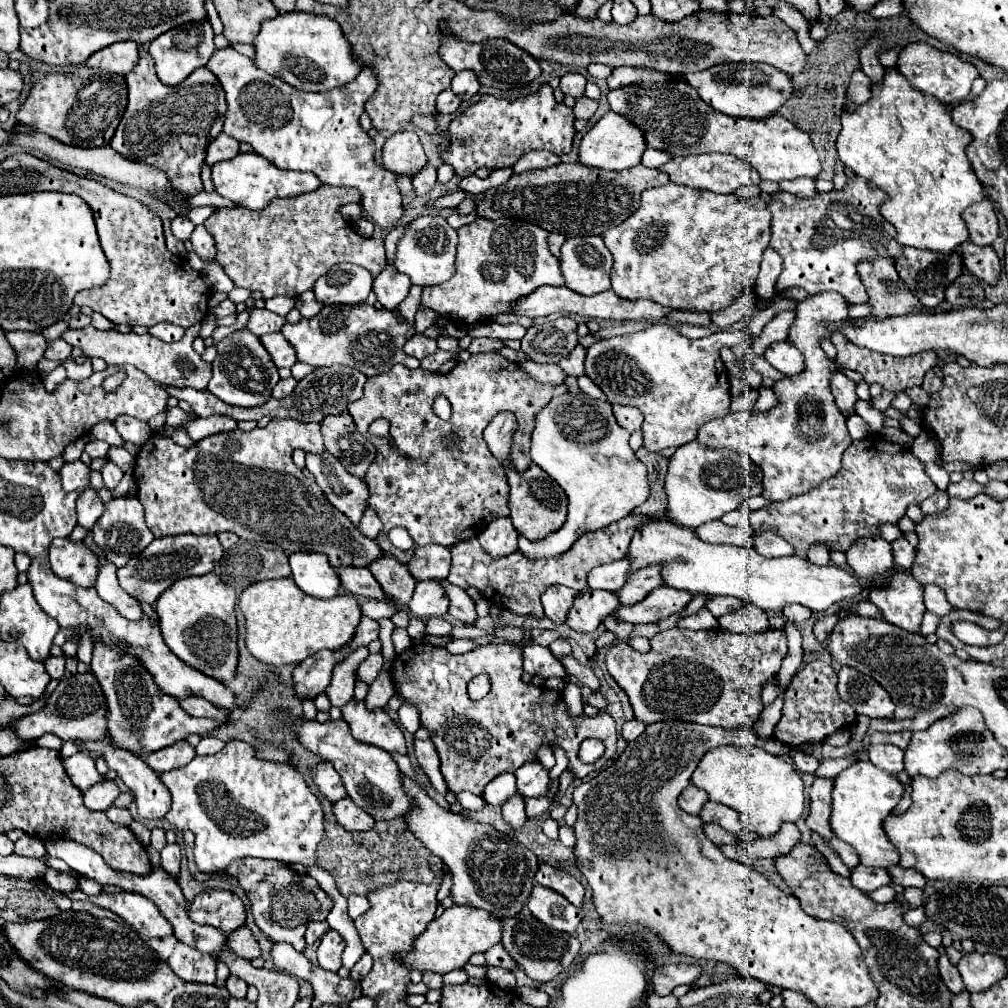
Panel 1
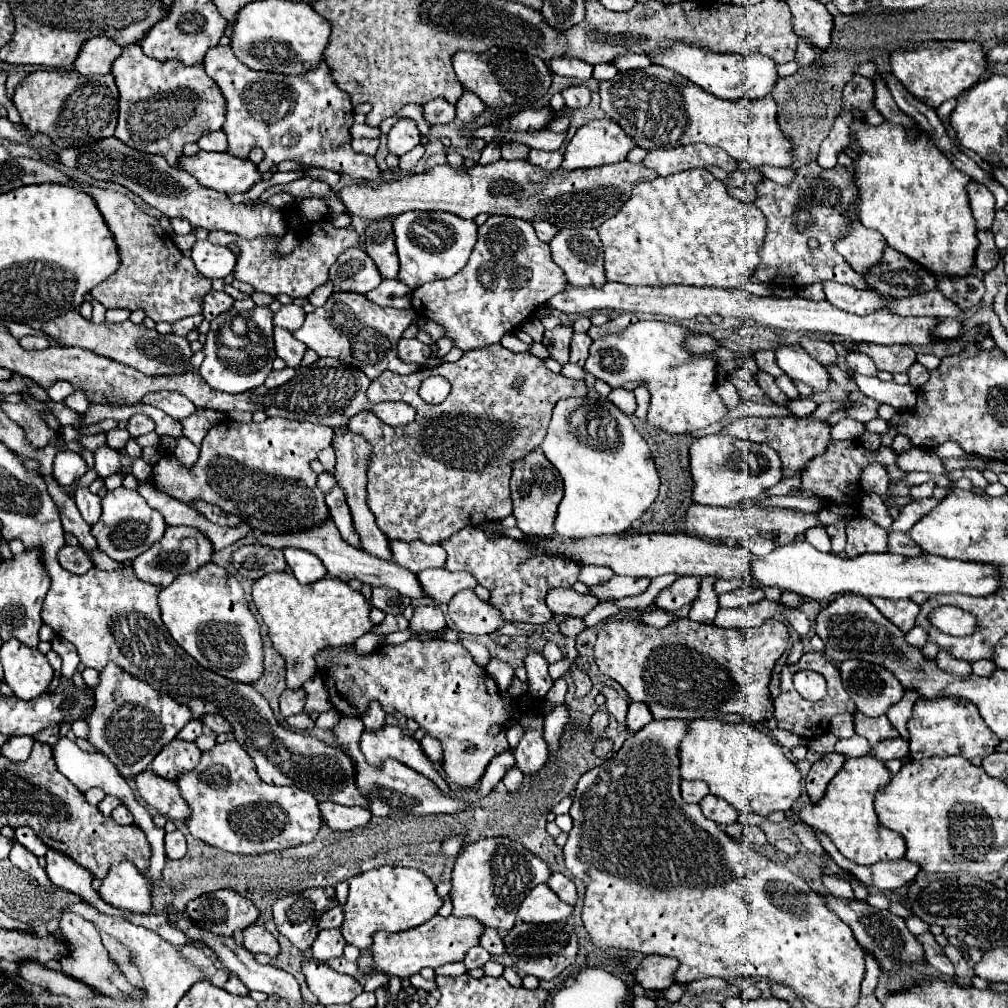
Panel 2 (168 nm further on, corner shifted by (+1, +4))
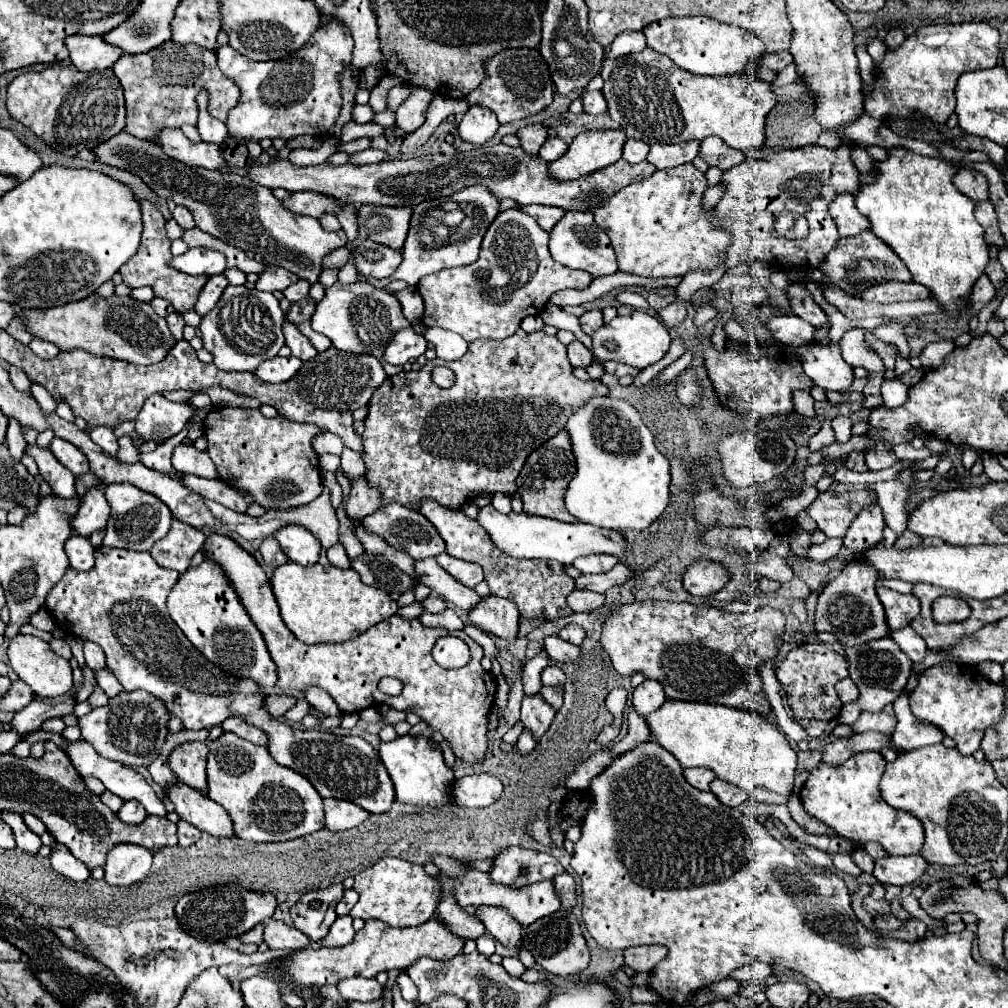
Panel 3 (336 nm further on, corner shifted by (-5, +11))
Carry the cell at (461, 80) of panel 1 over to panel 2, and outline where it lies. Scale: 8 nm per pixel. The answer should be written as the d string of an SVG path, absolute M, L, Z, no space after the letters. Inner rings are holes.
M463 91L463 95L459 97L459 103L455 103L457 109L457 117L465 123L471 123L481 111L483 111L483 101L473 93L473 91Z

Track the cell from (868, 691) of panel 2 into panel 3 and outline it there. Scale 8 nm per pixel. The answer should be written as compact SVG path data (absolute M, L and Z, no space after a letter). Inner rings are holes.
M881 638L871 640L867 644L859 646L845 646L845 656L849 662L849 676L859 686L859 698L853 704L845 704L838 716L839 722L851 725L859 718L863 711L881 712L885 704L891 704L905 688L911 672L911 660L905 656L905 652L893 642L893 638Z

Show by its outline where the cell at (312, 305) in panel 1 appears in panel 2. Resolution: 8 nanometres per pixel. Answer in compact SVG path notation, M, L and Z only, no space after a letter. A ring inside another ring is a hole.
M325 283L325 285L317 287L317 289L311 293L311 297L307 297L307 299L309 299L309 303L311 303L313 307L321 307L331 293L333 293L333 285L331 285L331 283Z

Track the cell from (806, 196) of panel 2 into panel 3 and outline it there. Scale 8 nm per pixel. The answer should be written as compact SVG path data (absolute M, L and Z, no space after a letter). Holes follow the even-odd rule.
M817 144L775 152L767 158L745 160L731 170L723 172L721 186L725 188L723 198L715 206L721 228L733 236L729 250L725 252L725 264L713 272L689 272L683 276L681 284L675 288L677 298L669 306L659 310L659 315L666 326L675 327L687 316L685 304L693 300L693 292L713 286L725 268L735 268L739 262L749 262L757 258L783 268L815 268L829 250L833 250L839 234L833 218L829 216L829 200L837 192L855 192L857 188L857 170L851 160L849 146L839 146L837 150L821 148ZM783 212L803 214L809 222L809 234L803 240L787 240L775 230L775 220Z

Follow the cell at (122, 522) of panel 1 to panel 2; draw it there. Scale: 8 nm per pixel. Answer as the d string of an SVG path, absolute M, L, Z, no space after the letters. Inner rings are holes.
M119 487L113 491L107 491L103 497L103 515L99 523L91 527L93 537L99 543L99 549L105 551L113 561L125 563L147 551L155 541L159 541L165 533L165 521L163 515L147 505L147 501L127 487Z

